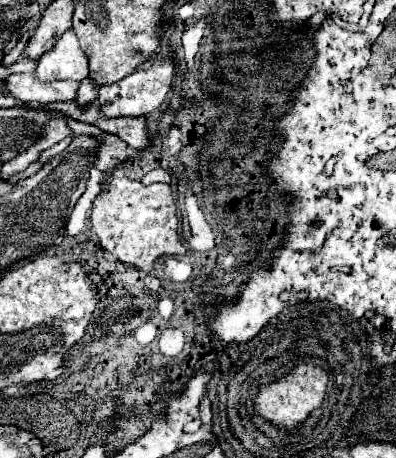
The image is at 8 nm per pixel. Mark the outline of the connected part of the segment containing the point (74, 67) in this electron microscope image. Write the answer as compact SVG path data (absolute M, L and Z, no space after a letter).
M71 29L57 41L51 53L45 53L45 57L39 59L35 75L39 77L39 81L55 79L81 81L89 75L87 57L81 53L79 41Z

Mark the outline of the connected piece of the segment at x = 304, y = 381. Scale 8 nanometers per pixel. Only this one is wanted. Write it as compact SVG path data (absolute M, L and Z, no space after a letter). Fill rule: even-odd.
M299 363L283 379L273 381L273 383L261 387L259 395L255 397L255 409L265 419L269 419L269 421L273 421L277 425L283 425L289 431L293 431L313 409L321 407L325 391L327 391L327 383L329 383L329 377L327 377L327 373L321 367Z

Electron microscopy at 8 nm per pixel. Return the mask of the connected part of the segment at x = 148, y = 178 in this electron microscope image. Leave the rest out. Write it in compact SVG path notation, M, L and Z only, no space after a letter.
M153 169L153 171L149 171L143 179L141 179L141 183L145 183L145 185L149 185L149 183L155 183L155 181L161 181L161 183L169 183L171 181L171 175L169 175L169 171L165 171L165 169Z

